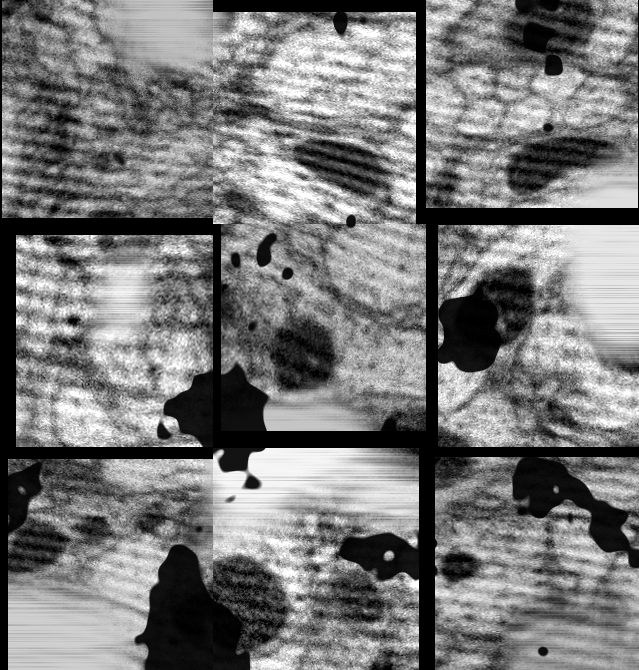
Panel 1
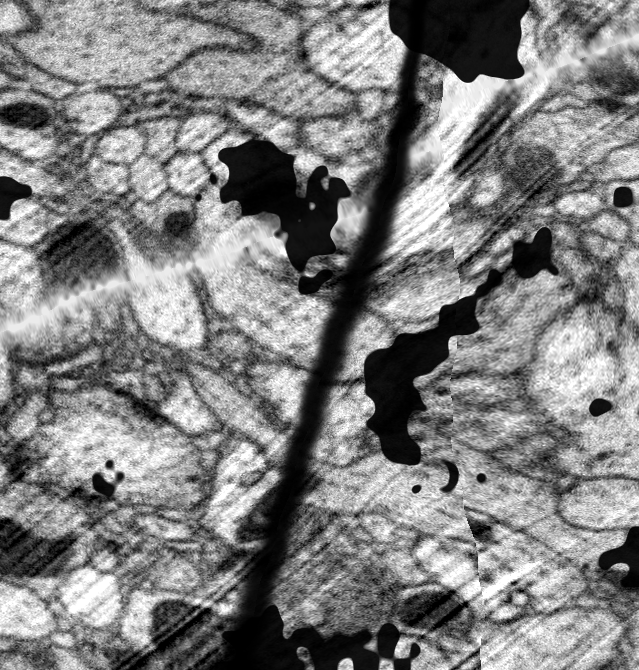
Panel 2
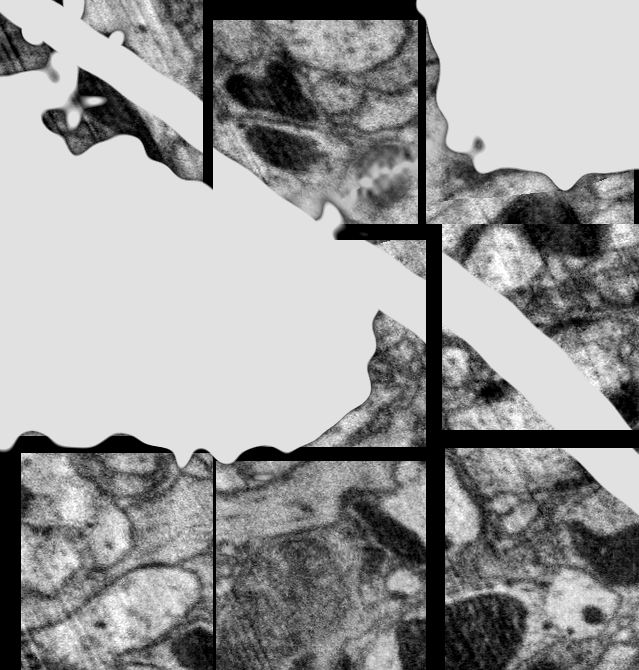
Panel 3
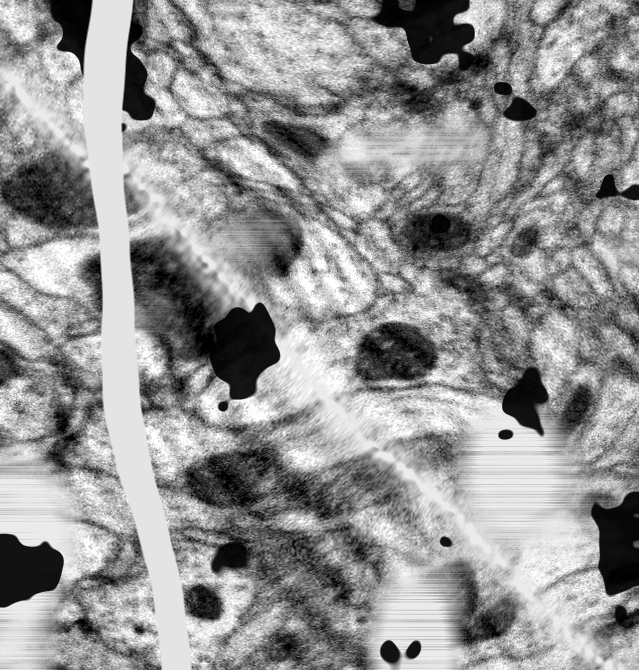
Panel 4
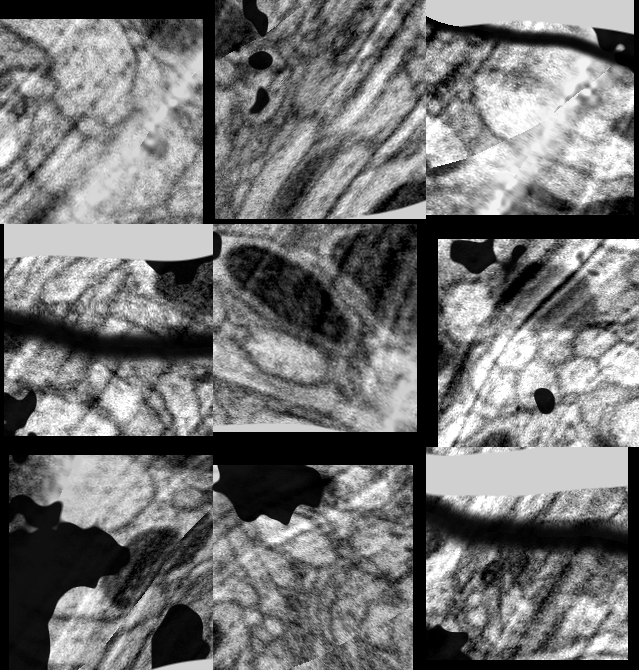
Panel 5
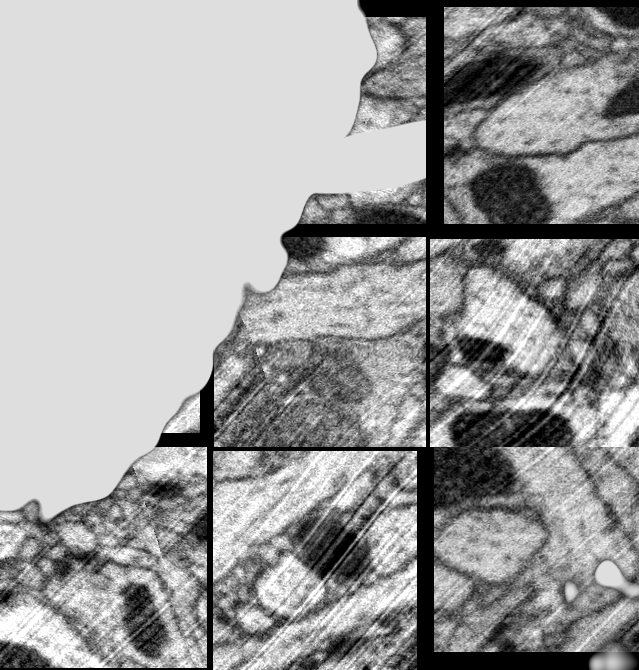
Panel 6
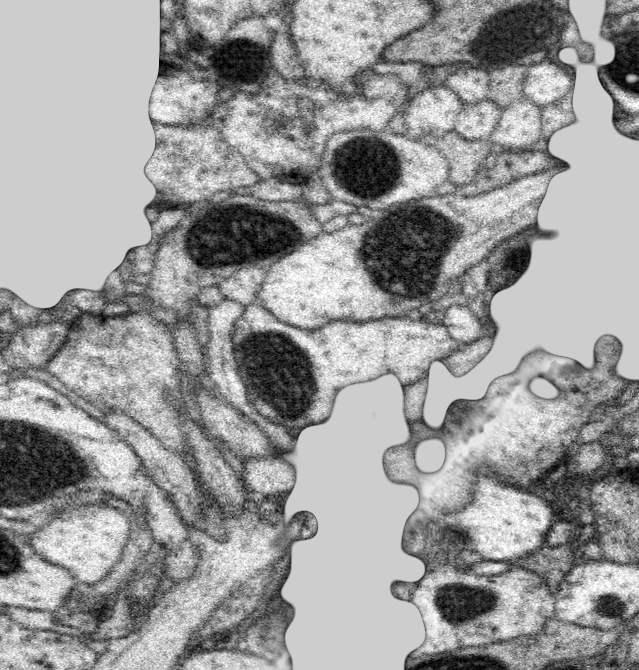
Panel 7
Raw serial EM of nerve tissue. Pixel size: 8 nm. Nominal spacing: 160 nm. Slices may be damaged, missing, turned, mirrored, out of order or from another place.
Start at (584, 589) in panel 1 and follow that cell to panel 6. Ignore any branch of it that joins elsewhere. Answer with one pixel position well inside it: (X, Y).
(497, 327)

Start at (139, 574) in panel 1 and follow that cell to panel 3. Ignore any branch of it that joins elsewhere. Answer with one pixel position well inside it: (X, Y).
(41, 561)

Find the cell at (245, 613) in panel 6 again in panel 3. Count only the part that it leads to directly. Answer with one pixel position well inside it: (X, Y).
(452, 363)

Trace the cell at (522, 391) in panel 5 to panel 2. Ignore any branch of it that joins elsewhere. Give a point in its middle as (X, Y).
(147, 177)

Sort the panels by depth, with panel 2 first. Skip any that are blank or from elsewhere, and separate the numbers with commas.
2, 3, 6, 7, 5, 4, 1

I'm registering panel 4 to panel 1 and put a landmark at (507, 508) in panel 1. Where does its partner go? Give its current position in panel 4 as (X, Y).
(127, 521)

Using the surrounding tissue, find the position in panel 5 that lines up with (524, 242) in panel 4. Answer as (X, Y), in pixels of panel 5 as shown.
(334, 3)

